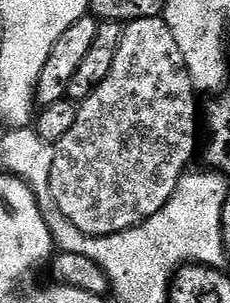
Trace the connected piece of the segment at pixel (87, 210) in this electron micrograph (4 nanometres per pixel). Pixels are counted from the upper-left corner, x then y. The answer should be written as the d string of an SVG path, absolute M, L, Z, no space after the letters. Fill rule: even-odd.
M160 16L154 18L142 18L135 20L129 24L123 25L120 34L120 45L118 46L118 54L114 54L114 66L110 66L110 74L106 74L106 79L98 86L98 90L94 90L94 94L90 94L90 98L86 98L78 107L78 119L74 122L74 127L66 134L66 138L62 138L54 150L54 166L50 169L50 194L54 194L54 202L58 202L58 210L62 210L62 214L66 214L66 218L70 218L70 222L74 222L74 226L78 226L78 230L82 230L82 234L90 234L91 236L109 236L110 234L118 234L122 230L130 230L134 226L138 226L142 222L146 222L146 218L154 218L154 214L158 214L158 210L162 210L162 206L166 206L166 202L170 202L170 194L174 194L174 190L178 186L178 182L184 177L185 172L189 171L192 155L197 155L198 144L196 148L196 120L198 124L198 112L196 116L196 99L198 93L192 87L192 79L186 70L186 62L182 58L182 50L178 50L178 42L174 42L174 34L170 34L170 26L166 26L166 22Z

